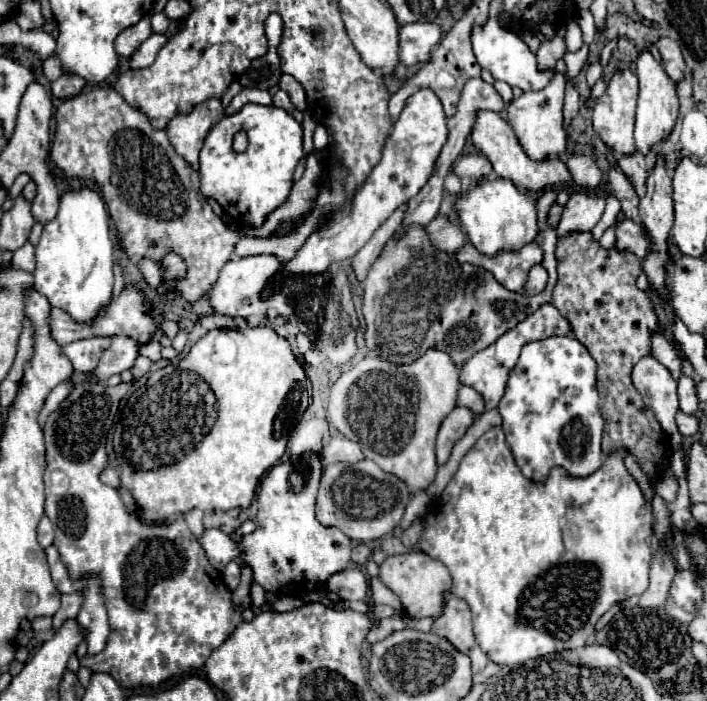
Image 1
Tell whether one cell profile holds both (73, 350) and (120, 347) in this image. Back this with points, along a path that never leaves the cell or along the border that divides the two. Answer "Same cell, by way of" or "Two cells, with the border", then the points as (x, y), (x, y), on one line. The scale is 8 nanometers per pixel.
Two cells, with the border (81, 376), (90, 375), (97, 367), (103, 352), (110, 346), (111, 338)

